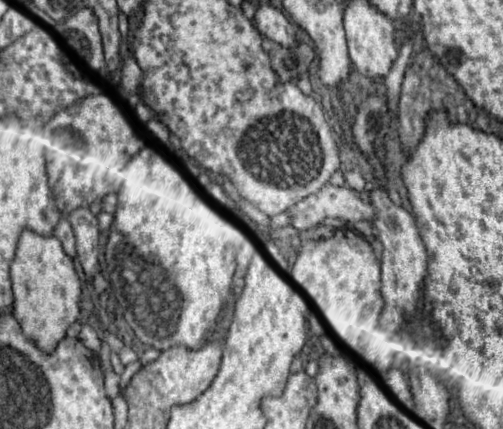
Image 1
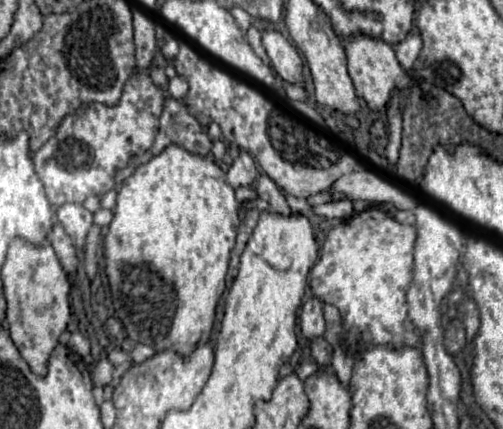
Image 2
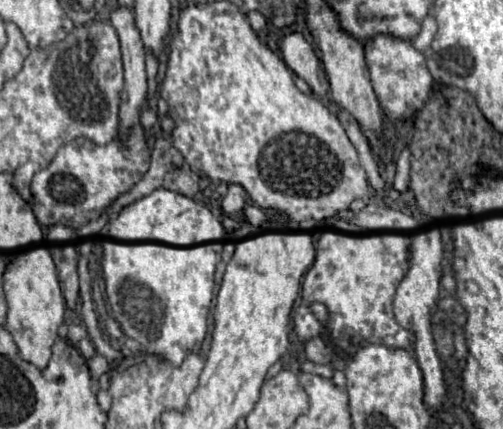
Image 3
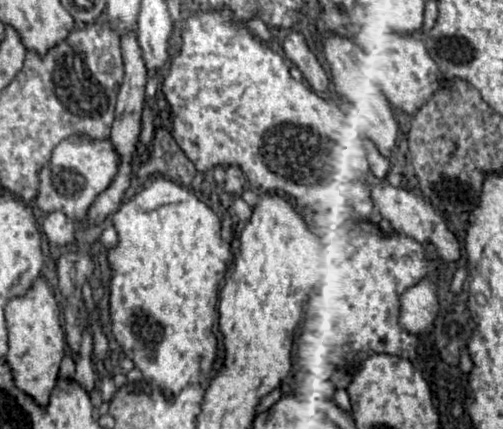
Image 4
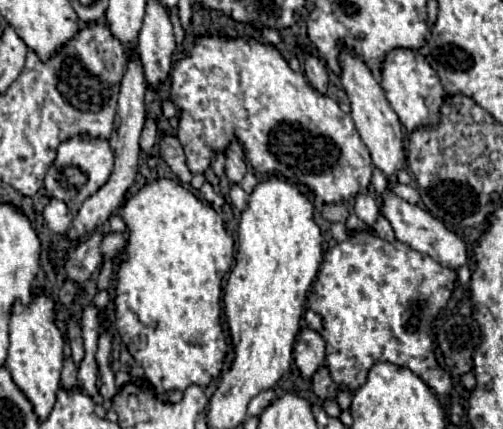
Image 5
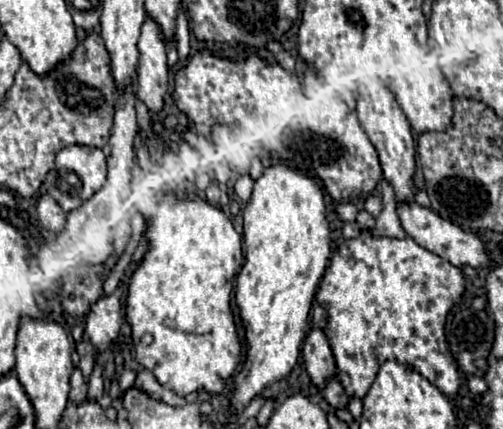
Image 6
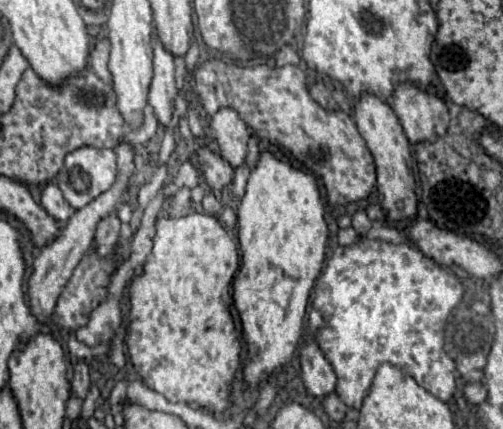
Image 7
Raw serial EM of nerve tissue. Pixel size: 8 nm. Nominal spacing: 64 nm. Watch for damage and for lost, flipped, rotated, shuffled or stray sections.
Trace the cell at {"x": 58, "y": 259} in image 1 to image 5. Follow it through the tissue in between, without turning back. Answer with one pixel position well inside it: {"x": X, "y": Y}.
{"x": 36, "y": 348}

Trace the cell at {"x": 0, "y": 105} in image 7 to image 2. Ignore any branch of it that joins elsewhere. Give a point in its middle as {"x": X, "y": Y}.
{"x": 28, "y": 22}

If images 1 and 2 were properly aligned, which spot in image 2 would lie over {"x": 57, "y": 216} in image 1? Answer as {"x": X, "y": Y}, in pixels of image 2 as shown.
{"x": 48, "y": 214}

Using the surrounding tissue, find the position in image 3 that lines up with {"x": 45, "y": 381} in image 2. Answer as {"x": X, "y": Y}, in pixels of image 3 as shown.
{"x": 42, "y": 364}

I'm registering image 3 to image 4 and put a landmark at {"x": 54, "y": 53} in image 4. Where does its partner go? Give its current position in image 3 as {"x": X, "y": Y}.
{"x": 56, "y": 58}

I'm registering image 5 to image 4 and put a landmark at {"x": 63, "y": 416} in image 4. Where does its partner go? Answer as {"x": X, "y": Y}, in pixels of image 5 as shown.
{"x": 64, "y": 410}

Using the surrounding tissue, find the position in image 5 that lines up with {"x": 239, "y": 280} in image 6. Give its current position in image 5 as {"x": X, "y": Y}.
{"x": 233, "y": 283}

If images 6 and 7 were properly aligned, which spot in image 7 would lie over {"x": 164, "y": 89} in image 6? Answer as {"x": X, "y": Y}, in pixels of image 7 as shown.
{"x": 170, "y": 86}

